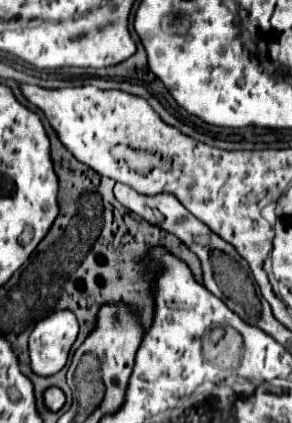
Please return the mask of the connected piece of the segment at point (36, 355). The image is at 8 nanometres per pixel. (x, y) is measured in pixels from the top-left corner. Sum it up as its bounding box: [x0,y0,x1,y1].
[30,311,78,377]

